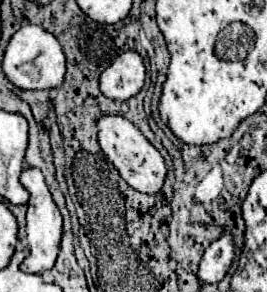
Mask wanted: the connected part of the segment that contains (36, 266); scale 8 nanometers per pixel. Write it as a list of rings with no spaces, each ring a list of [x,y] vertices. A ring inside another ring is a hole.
[[[30,167],[22,171],[20,183],[30,191],[30,201],[28,201],[28,215],[26,215],[26,233],[28,233],[28,245],[30,245],[30,255],[24,259],[20,265],[22,271],[26,273],[42,273],[46,269],[54,267],[54,261],[60,251],[60,239],[62,239],[62,215],[52,199],[52,193],[44,181],[42,171],[36,167]]]

